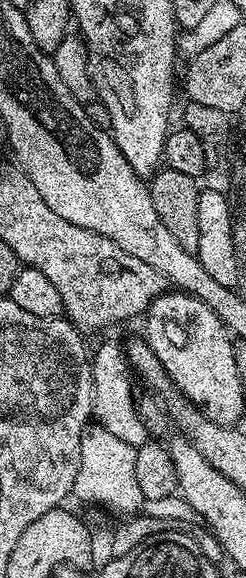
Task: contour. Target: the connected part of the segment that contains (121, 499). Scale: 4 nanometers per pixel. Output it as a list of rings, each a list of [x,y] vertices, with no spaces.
[[[96,423],[85,425],[80,436],[79,472],[75,477],[74,498],[87,503],[101,503],[111,508],[133,515],[143,508],[144,497],[136,482],[135,455],[136,446],[116,438],[111,431]]]

